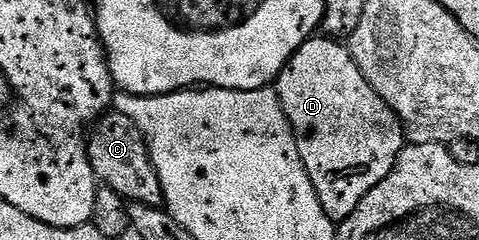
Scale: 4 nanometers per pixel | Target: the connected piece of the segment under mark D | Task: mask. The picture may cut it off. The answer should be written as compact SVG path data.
M311 36L292 55L286 67L278 73L276 89L284 116L288 116L294 129L312 188L316 188L316 196L326 215L337 224L352 216L352 212L356 212L356 204L360 204L360 200L364 200L364 196L368 196L368 192L372 192L372 188L376 188L376 184L392 172L408 139L402 132L402 121L394 115L392 108L388 108L388 104L384 104L384 100L380 100L372 84L364 80L349 49L329 36L318 37Z

